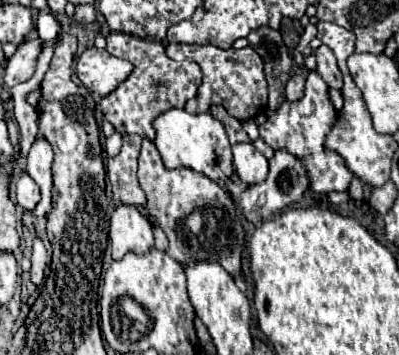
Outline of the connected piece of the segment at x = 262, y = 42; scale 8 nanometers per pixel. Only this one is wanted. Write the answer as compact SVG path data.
M269 26L255 28L249 36L249 46L261 56L265 64L265 78L269 84L269 110L277 110L285 102L285 84L291 78L293 60L281 40L279 30Z

